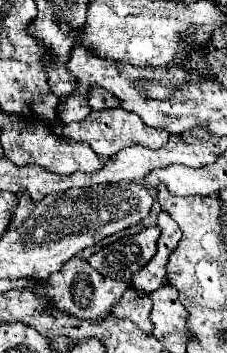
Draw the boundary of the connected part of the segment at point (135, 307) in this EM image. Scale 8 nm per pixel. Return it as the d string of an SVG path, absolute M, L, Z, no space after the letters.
M130 287L126 293L124 293L124 301L116 303L114 307L114 315L120 317L120 319L130 319L134 321L146 335L152 335L154 331L154 325L150 321L150 297L144 293L144 291L138 291L134 287Z

